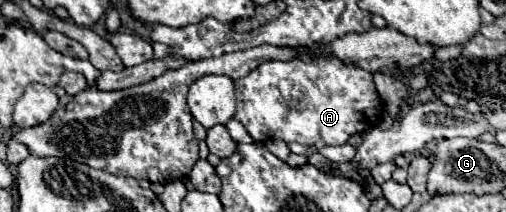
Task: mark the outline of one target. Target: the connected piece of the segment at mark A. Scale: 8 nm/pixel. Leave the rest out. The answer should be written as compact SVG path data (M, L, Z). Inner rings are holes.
M335 55L313 57L307 63L301 59L261 63L249 75L235 81L235 97L235 119L245 125L253 139L281 139L285 143L297 141L317 149L325 145L345 145L351 135L377 127L383 115L373 75L337 59ZM283 79L293 81L291 101L283 99L279 91L279 81Z

